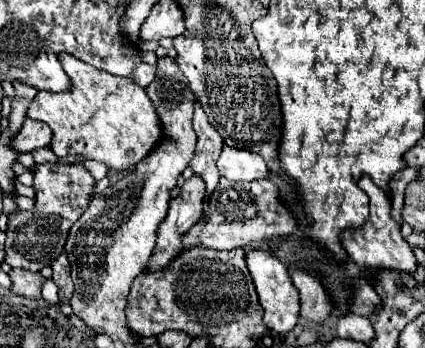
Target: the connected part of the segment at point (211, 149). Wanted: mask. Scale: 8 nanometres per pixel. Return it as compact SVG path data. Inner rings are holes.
M200 101L194 103L196 113L194 113L194 131L198 135L198 143L196 143L196 155L190 163L190 167L194 169L196 175L200 175L206 181L208 187L208 195L216 189L218 185L218 171L216 171L216 159L222 151L224 139L220 137L220 133L210 125Z

